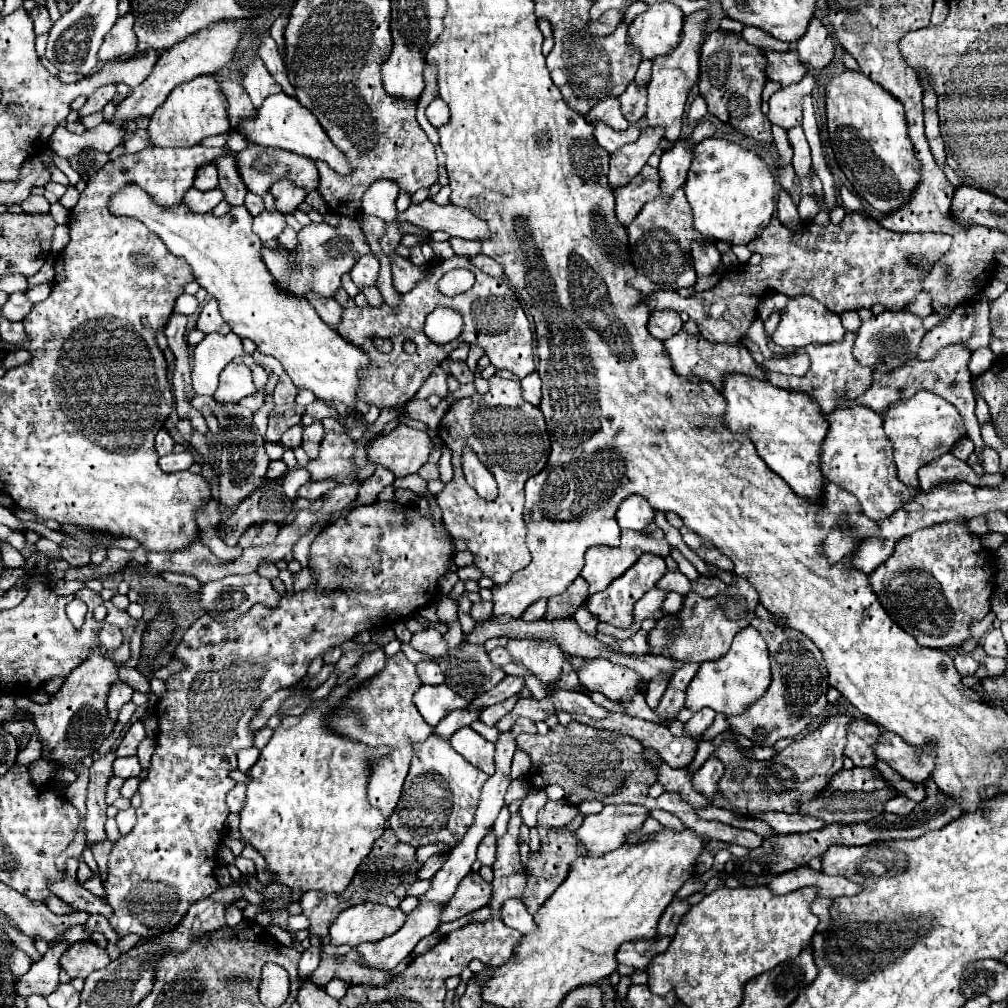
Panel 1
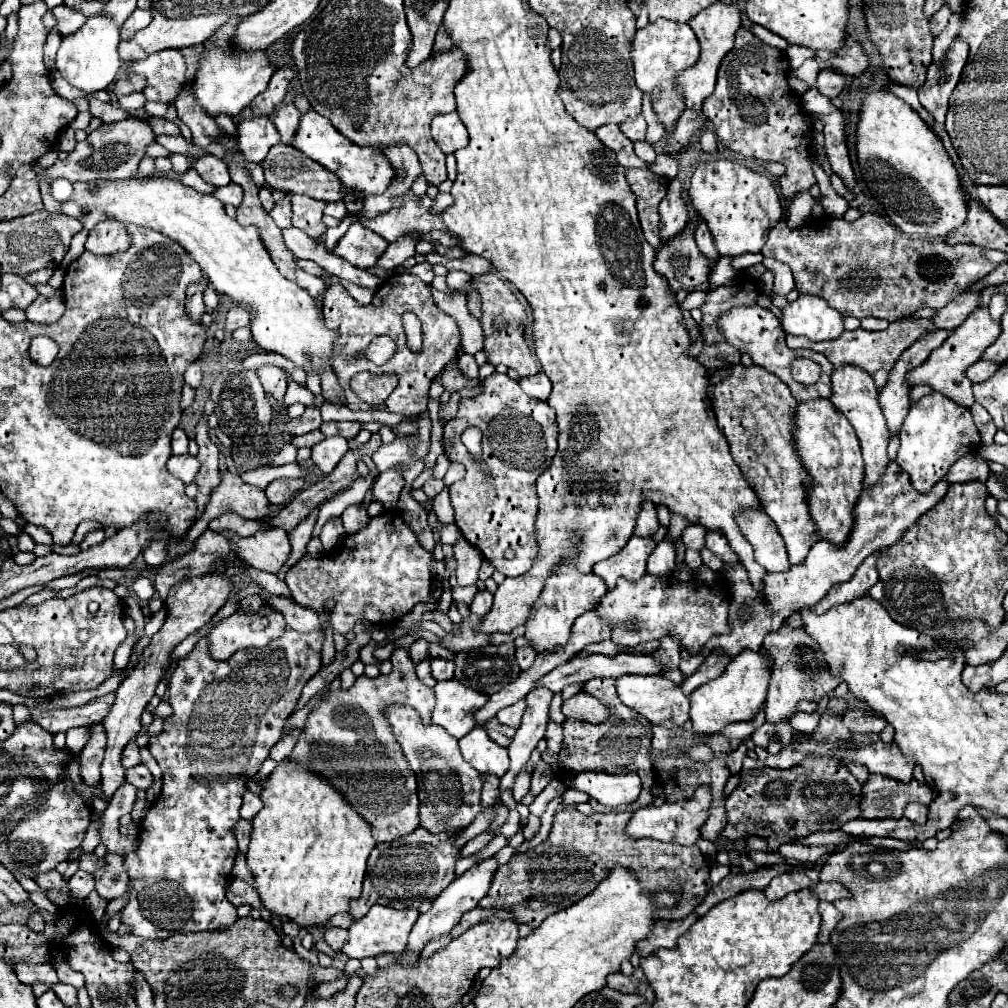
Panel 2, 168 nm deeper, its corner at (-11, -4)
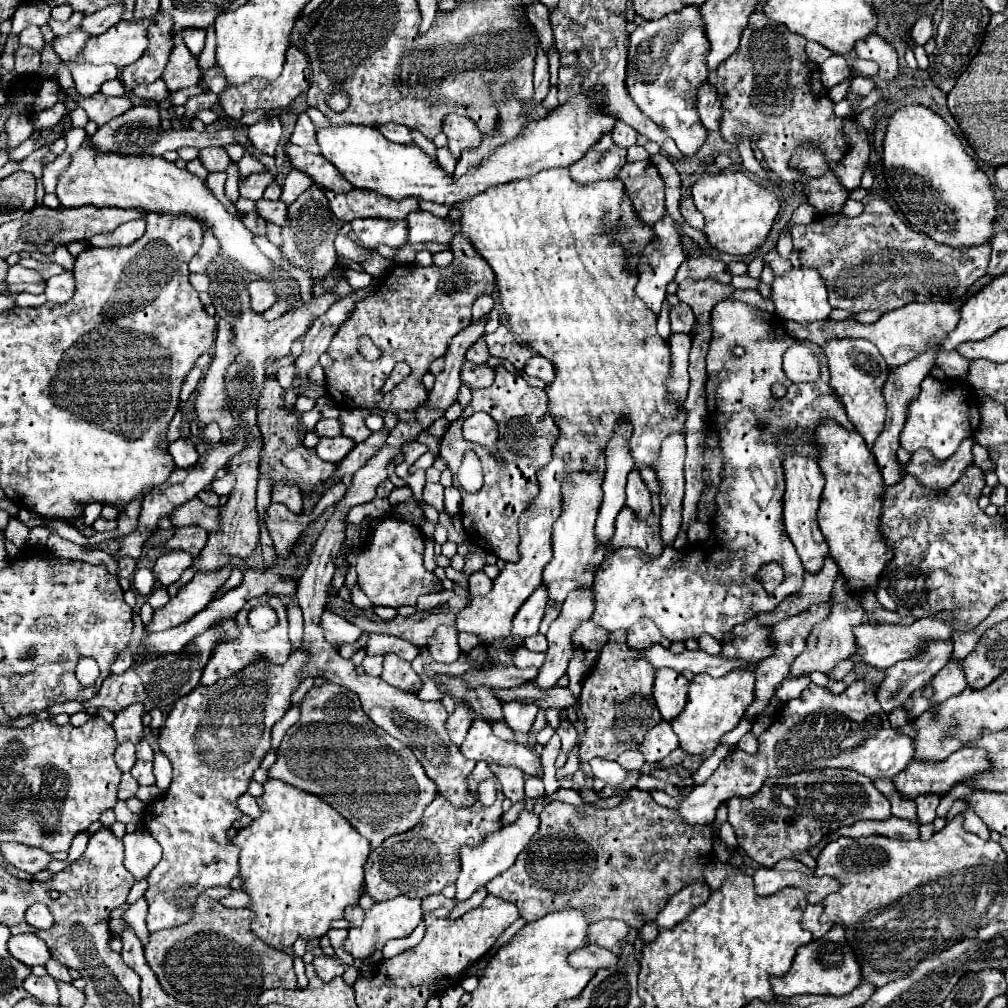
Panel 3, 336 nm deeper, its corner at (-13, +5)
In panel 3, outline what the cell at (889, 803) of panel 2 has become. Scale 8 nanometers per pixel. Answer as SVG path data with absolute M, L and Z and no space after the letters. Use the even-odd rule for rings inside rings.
M960 748L960 750L954 752L948 760L938 762L938 764L912 760L912 762L908 764L908 768L904 768L900 774L896 774L894 784L896 784L896 788L898 788L906 798L916 798L916 796L922 796L922 794L932 794L932 792L944 796L954 784L964 782L964 780L972 778L974 774L988 772L988 770L992 770L992 764L988 762L988 756L986 756L986 750L984 750L984 748Z

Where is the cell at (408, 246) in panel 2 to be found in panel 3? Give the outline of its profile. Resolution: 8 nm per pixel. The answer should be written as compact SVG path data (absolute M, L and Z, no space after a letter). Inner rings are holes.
M412 212L408 214L408 230L410 230L410 242L442 242L448 244L452 240L450 232L450 218L436 218L430 212Z

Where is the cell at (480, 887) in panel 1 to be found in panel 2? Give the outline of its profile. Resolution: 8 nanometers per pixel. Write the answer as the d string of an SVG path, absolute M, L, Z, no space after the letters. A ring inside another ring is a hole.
M572 807L558 809L550 839L536 849L512 855L512 859L494 873L490 891L480 899L478 907L512 911L520 923L538 927L548 915L562 911L562 907L570 907L594 891L594 887L616 863L634 869L642 885L650 891L658 887L678 887L682 893L680 903L672 907L672 911L658 911L658 919L684 919L712 887L708 877L708 861L696 845L684 847L656 839L628 839L624 835L624 825L630 817L630 811L594 813L592 817L586 817Z

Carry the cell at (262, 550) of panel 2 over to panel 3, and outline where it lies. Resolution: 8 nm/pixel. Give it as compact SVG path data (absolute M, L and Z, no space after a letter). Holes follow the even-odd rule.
M192 498L192 500L184 502L184 506L180 506L180 510L176 510L176 514L172 514L170 520L174 526L194 524L194 526L204 528L206 532L212 532L212 530L220 528L220 510L206 506L198 498Z

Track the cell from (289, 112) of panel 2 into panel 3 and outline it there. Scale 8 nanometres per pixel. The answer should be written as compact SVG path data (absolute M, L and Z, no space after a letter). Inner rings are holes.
M306 114L298 116L298 122L294 126L294 134L292 134L290 142L296 144L296 146L302 146L306 152L320 154L318 142L316 142L316 128L314 128L312 120Z

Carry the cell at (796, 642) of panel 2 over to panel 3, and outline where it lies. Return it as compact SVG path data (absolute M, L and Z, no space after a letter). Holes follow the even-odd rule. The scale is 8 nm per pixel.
M840 574L840 578L836 578L836 586L832 590L832 598L836 598L836 602L832 602L832 614L824 620L824 624L820 624L820 628L812 630L806 642L804 652L794 660L790 672L800 674L800 672L830 672L836 662L846 660L850 656L850 652L854 652L854 636L852 636L852 628L858 626L864 620L864 608L860 606L858 598L854 598L854 594L844 594L844 576Z

